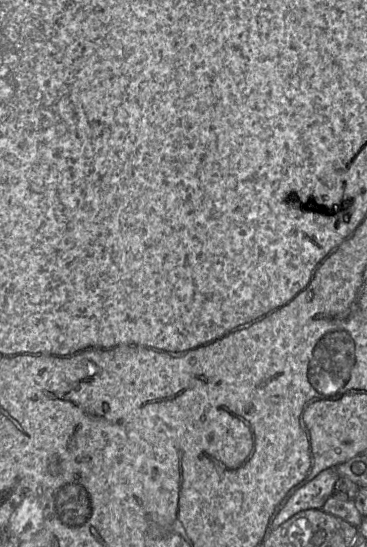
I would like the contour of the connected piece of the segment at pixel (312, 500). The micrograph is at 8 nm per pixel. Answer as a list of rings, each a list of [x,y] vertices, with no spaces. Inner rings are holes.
[[[329,467],[299,488],[274,518],[272,530],[300,511],[322,509],[327,499],[333,495],[338,478],[336,467]]]

